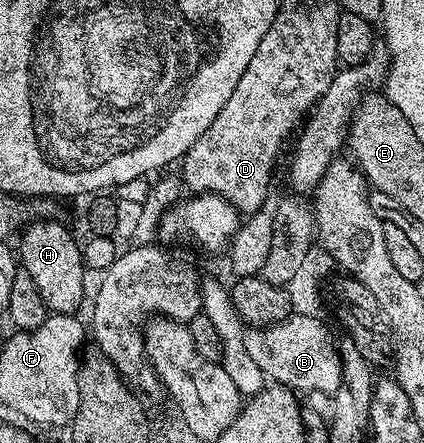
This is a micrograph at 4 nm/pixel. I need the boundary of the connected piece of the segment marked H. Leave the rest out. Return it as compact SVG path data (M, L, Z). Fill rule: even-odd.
M59 219L32 220L22 233L23 238L17 244L17 257L21 268L29 271L33 283L37 283L37 291L41 291L41 299L47 310L51 313L78 314L78 309L83 305L83 292L87 289L89 276L80 242L75 242L74 235Z

